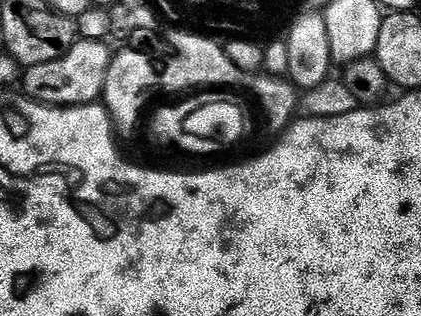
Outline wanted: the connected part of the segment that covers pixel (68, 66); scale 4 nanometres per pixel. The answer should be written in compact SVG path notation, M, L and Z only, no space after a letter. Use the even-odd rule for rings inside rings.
M80 38L57 61L45 61L45 65L33 65L26 68L21 77L21 91L29 99L38 103L48 103L50 107L80 107L82 103L94 103L103 94L103 86L111 68L113 51L106 47L107 43L100 40Z

